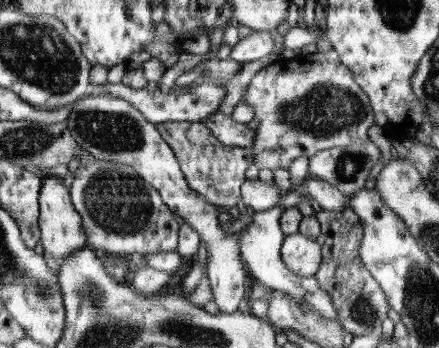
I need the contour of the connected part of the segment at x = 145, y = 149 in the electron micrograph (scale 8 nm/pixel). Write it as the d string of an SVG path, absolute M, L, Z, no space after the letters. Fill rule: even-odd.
M111 94L87 97L79 101L75 110L69 114L64 122L76 141L76 144L88 151L96 160L107 163L119 163L133 168L136 173L150 183L162 196L181 221L187 222L205 241L207 250L208 278L213 290L215 303L219 313L233 314L240 307L240 303L247 295L247 269L242 260L240 247L239 225L224 228L219 224L219 207L207 202L185 181L179 162L171 147L161 138L154 123L146 119L145 115L121 97Z

